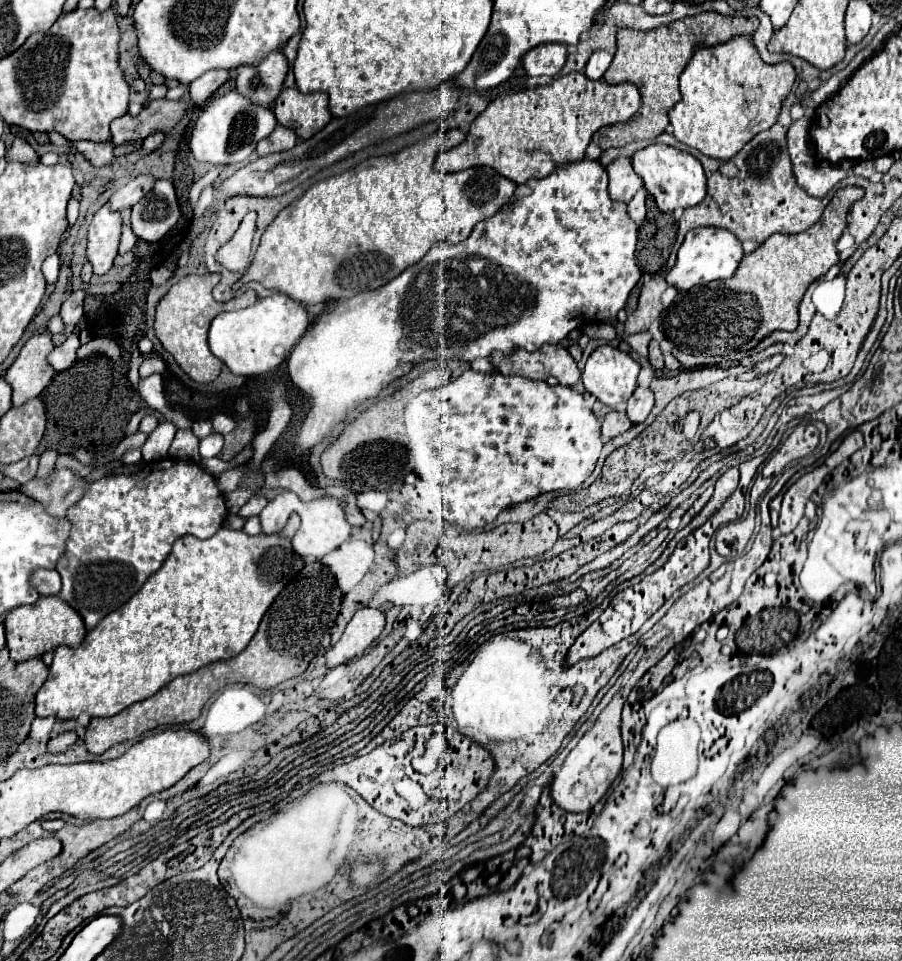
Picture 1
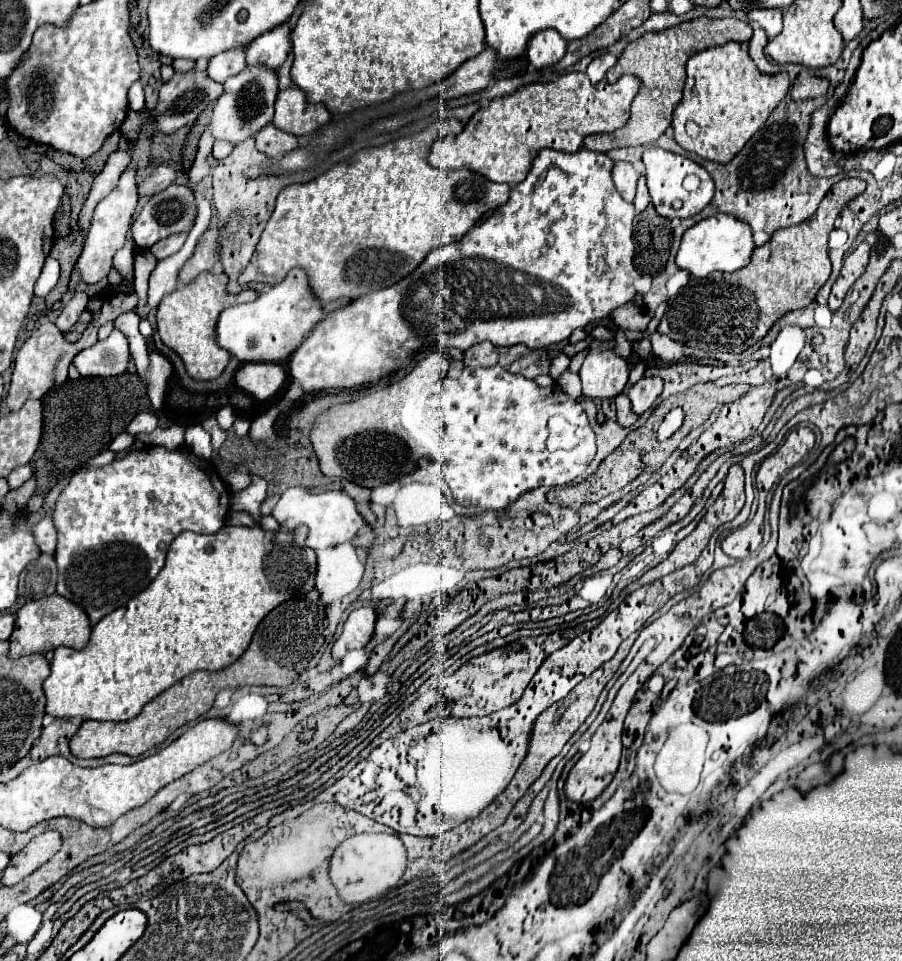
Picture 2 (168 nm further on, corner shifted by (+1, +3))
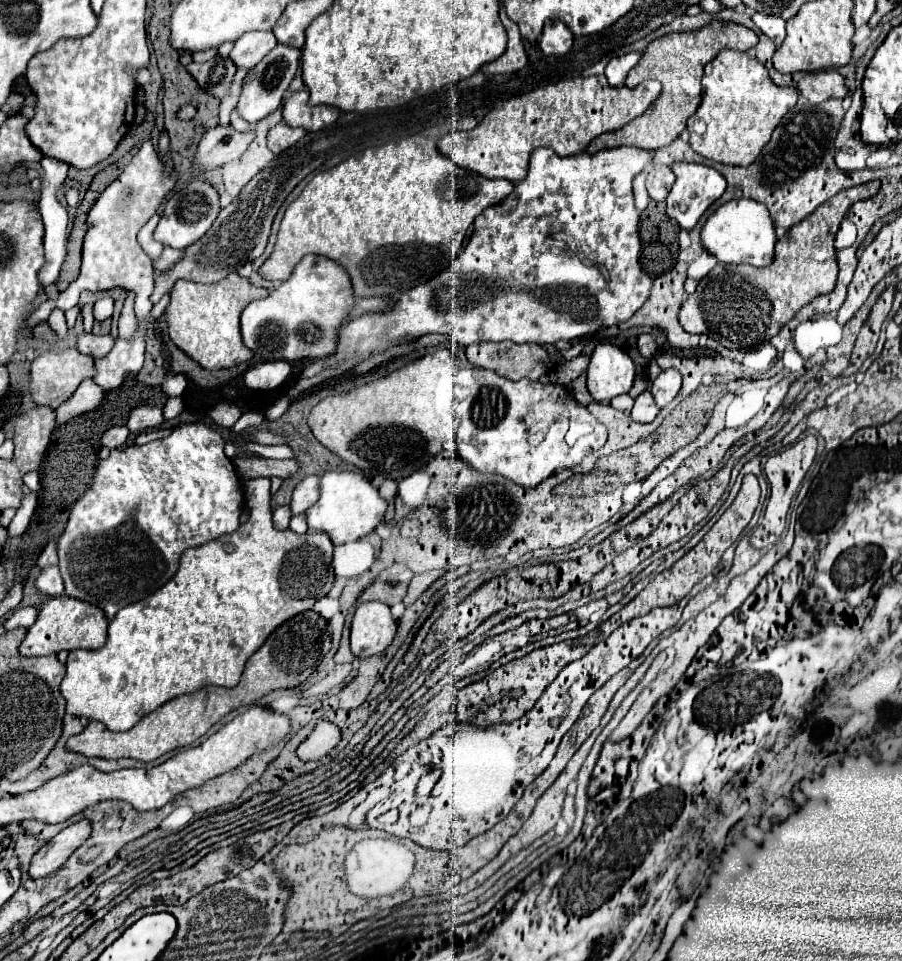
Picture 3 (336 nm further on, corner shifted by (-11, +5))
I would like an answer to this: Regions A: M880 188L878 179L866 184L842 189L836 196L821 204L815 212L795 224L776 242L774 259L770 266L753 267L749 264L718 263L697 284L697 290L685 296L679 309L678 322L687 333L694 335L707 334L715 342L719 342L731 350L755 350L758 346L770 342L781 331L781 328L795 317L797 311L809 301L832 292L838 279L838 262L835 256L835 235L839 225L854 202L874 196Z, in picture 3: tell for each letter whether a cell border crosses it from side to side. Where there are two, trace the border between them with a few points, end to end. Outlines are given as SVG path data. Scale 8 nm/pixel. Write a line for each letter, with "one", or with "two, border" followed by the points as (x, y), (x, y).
A: one

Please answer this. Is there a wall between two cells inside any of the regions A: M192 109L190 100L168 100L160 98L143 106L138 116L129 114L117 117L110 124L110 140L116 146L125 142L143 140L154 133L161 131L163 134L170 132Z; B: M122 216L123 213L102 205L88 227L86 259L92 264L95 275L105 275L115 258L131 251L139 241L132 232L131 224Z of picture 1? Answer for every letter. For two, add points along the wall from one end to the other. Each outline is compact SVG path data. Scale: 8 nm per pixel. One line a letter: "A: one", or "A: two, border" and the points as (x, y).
A: one
B: two, border (125, 222), (120, 228), (119, 253)

